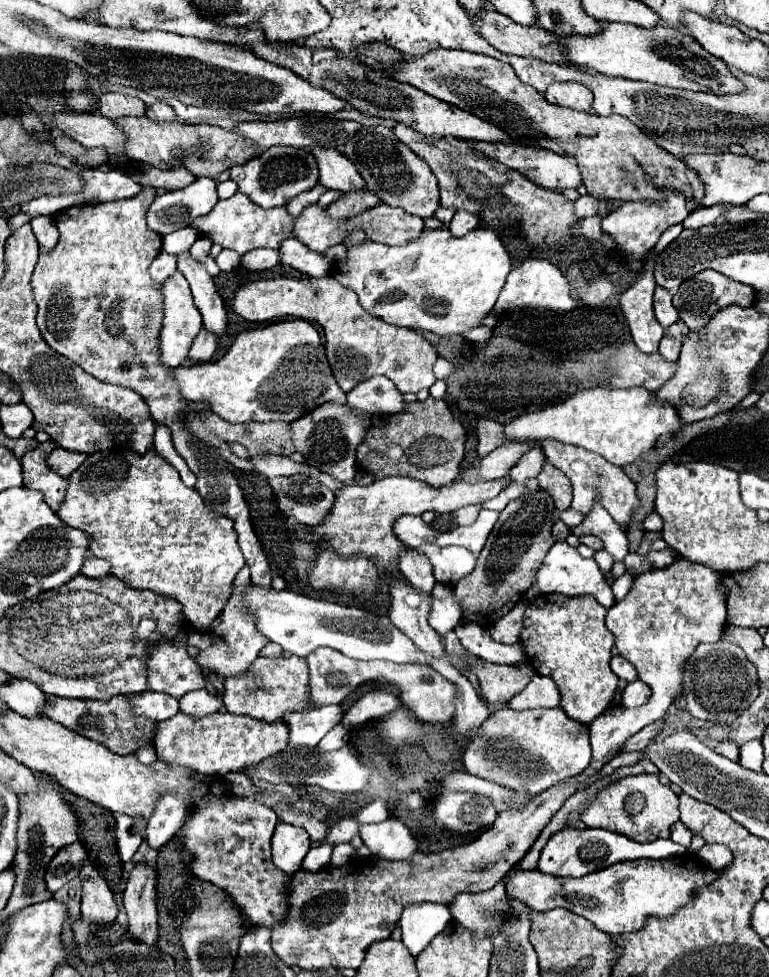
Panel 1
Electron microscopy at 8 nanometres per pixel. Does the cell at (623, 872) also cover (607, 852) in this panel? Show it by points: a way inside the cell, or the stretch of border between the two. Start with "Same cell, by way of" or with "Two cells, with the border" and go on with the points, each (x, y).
Two cells, with the border (537, 868), (538, 871), (549, 876), (582, 878), (584, 875), (604, 870), (606, 867), (619, 862), (643, 858), (655, 860), (669, 859), (688, 852)

